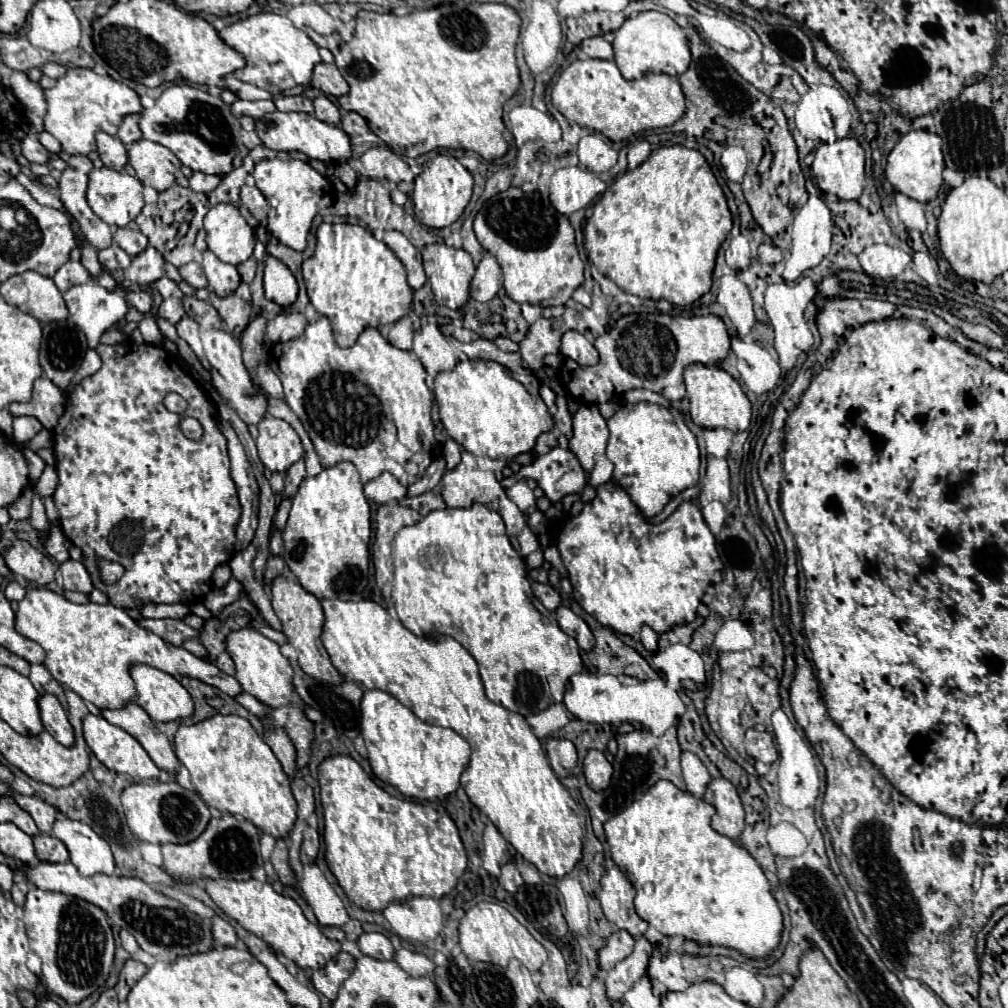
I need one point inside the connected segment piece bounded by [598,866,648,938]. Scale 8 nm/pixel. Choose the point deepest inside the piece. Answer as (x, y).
(616, 893)

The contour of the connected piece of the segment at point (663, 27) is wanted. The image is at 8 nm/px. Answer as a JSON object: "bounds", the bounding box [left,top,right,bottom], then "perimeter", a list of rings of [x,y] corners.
{"bounds":[612,10,690,80],"perimeter":[[[646,10],[628,16],[624,24],[618,30],[614,30],[612,48],[614,48],[614,62],[618,64],[626,80],[638,80],[652,72],[676,76],[686,72],[690,64],[688,38],[684,36],[682,28],[670,16],[656,10]]]}

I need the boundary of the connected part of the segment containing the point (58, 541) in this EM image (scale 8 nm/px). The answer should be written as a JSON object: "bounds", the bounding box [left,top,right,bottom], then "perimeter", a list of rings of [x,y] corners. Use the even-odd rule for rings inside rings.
{"bounds":[44,526,68,564],"perimeter":[[[50,526],[48,542],[44,542],[44,546],[46,546],[48,554],[50,554],[56,562],[60,562],[60,564],[68,560],[68,548],[66,548],[66,546],[62,546],[62,538],[64,538],[64,534],[62,534],[60,526]]]}

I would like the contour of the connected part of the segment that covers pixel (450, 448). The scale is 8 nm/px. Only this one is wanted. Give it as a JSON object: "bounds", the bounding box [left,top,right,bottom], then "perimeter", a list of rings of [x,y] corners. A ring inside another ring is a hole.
{"bounds":[442,438,460,468],"perimeter":[[[448,438],[442,448],[444,448],[444,458],[446,458],[448,468],[454,468],[460,462],[460,448],[458,448],[458,444],[452,438]]]}

